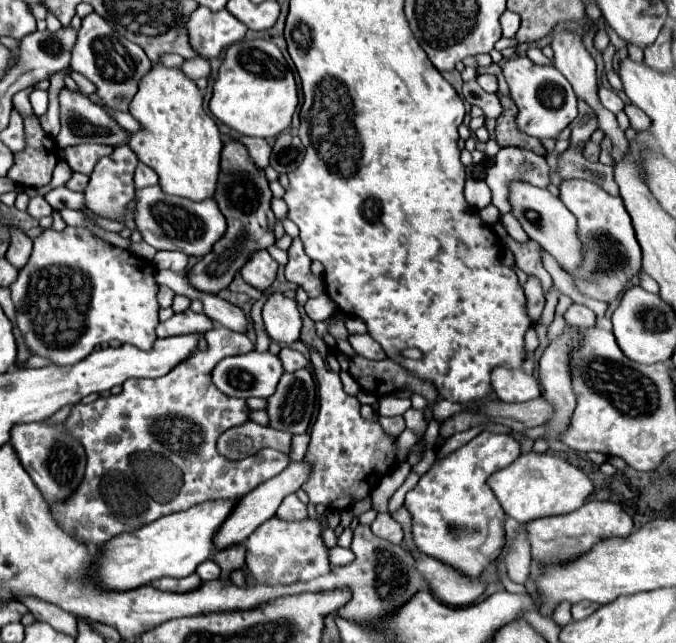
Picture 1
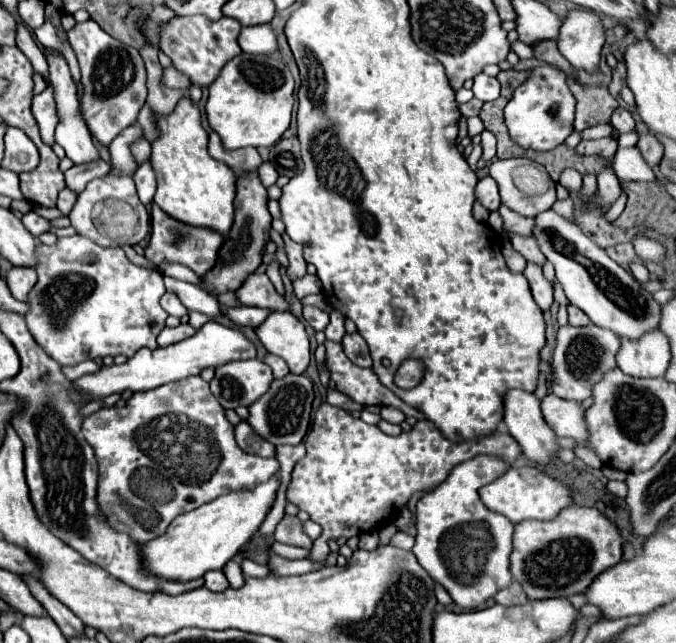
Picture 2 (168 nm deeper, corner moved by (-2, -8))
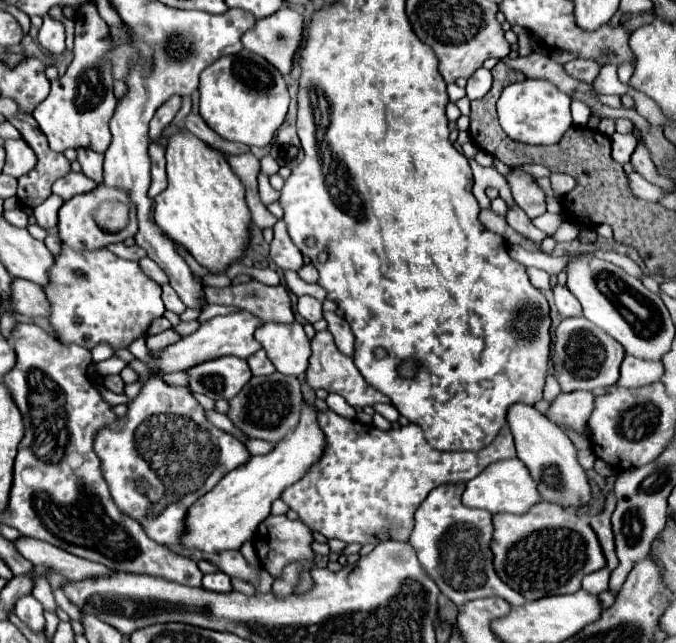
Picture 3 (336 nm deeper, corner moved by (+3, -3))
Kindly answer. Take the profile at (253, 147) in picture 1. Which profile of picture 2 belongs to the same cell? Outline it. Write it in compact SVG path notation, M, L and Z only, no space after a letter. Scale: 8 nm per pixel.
M209 132L209 154L221 162L225 162L235 174L241 172L257 172L261 166L261 156L255 148L239 148L239 150L227 150L221 144L221 138L215 132Z

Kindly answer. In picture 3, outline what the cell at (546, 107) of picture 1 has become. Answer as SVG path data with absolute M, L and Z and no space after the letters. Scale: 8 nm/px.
M526 79L522 83L512 83L498 99L500 125L514 141L528 145L554 145L572 127L570 103L572 99L546 79Z

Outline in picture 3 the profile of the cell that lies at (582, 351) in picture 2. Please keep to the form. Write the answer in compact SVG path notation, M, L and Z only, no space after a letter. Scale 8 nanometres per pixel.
M586 317L562 319L556 327L556 343L554 343L554 377L560 383L560 389L570 391L592 391L596 387L606 387L618 381L618 369L624 359L624 349L614 341L608 333L598 329L594 323L586 321Z

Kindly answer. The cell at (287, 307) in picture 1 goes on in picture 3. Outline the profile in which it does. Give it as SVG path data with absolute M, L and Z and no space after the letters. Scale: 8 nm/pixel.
M264 323L256 329L254 337L266 349L276 371L298 377L308 369L310 341L300 323Z

